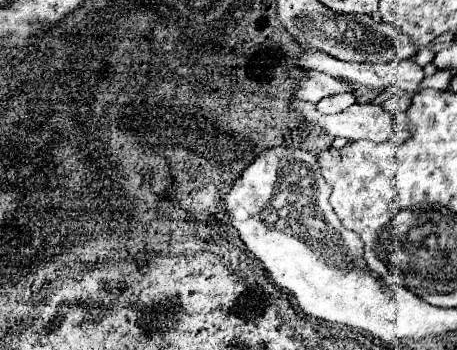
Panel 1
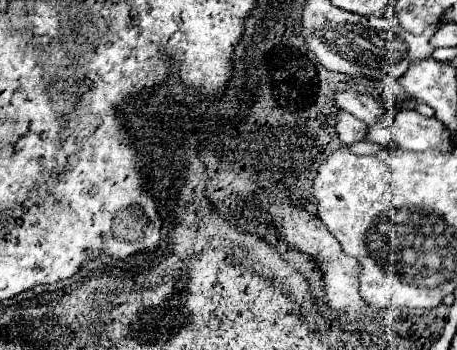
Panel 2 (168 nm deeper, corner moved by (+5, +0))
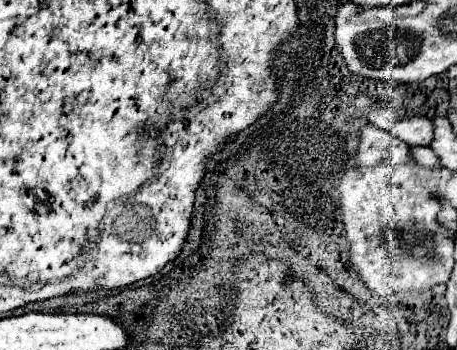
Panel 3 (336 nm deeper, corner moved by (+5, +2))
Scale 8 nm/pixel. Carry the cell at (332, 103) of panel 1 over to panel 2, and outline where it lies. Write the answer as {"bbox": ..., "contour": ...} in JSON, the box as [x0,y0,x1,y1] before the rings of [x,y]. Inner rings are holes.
{"bbox":[337,111,367,147],"contour":[[[341,111],[339,115],[341,117],[337,117],[337,133],[339,133],[339,139],[345,147],[351,147],[353,143],[357,143],[359,137],[365,139],[367,125],[363,121],[359,121],[357,117],[353,117],[347,111]]]}

